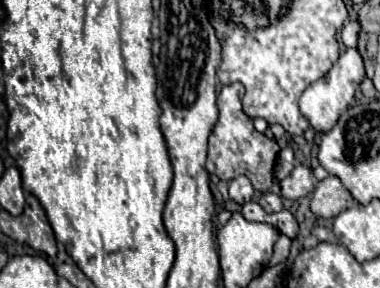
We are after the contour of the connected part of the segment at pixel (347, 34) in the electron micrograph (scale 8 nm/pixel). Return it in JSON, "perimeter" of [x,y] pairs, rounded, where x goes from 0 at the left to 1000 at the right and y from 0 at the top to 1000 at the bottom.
{"perimeter":[[[916,73],[916,80],[900,94],[900,149],[905,149],[911,163],[937,163],[942,108],[947,108],[942,73]]]}

